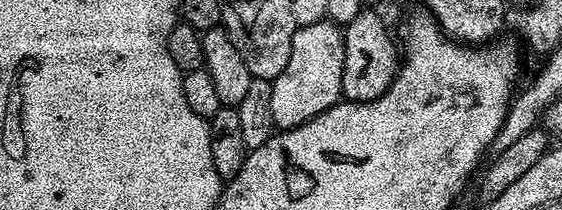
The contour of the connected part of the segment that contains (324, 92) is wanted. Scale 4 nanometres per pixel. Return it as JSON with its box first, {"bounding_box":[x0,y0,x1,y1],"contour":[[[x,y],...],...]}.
{"bounding_box":[271,18,345,129],"contour":[[[326,18],[311,26],[298,27],[291,42],[291,58],[283,74],[271,82],[271,114],[278,129],[299,126],[339,103],[342,99],[344,57],[345,33],[332,20]]]}

